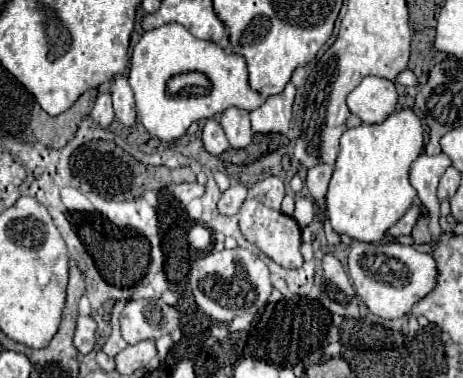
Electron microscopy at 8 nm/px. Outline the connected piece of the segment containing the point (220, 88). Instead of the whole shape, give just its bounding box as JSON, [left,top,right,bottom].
[128,23,266,141]

